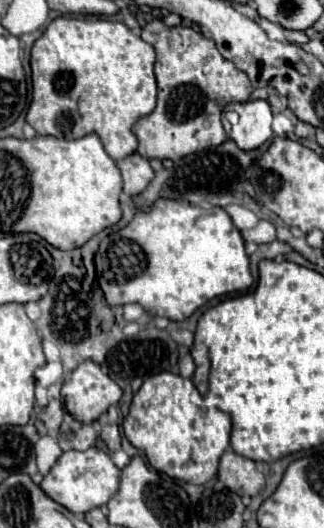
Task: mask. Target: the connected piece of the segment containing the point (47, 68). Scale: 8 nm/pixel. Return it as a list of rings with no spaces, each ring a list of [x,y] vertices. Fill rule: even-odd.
[[[57,17],[31,49],[33,99],[27,123],[39,135],[63,139],[97,133],[109,157],[119,161],[137,149],[137,137],[131,133],[135,121],[155,109],[153,63],[155,49],[121,21]]]

